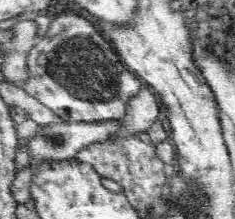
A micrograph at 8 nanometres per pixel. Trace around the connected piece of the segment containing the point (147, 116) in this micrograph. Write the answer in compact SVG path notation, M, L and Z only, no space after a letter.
M145 82L140 85L138 93L132 96L127 107L127 116L123 119L127 125L119 135L130 135L134 131L146 131L152 121L159 119L160 105L154 97L152 87Z

